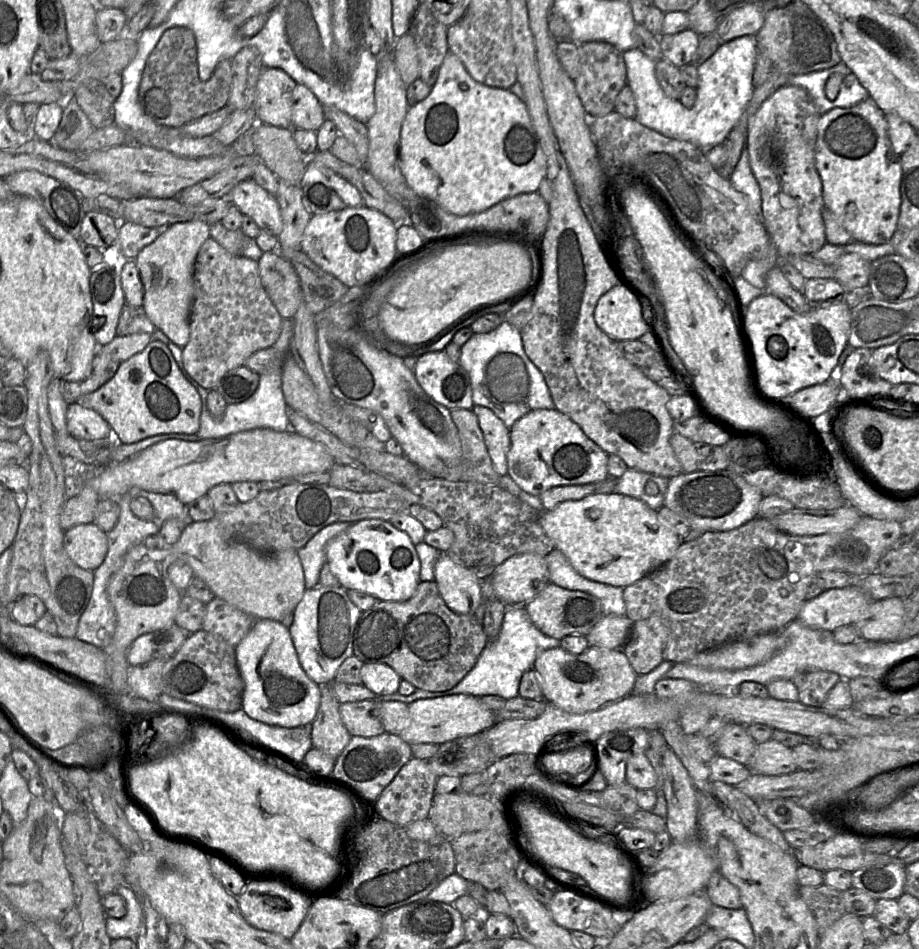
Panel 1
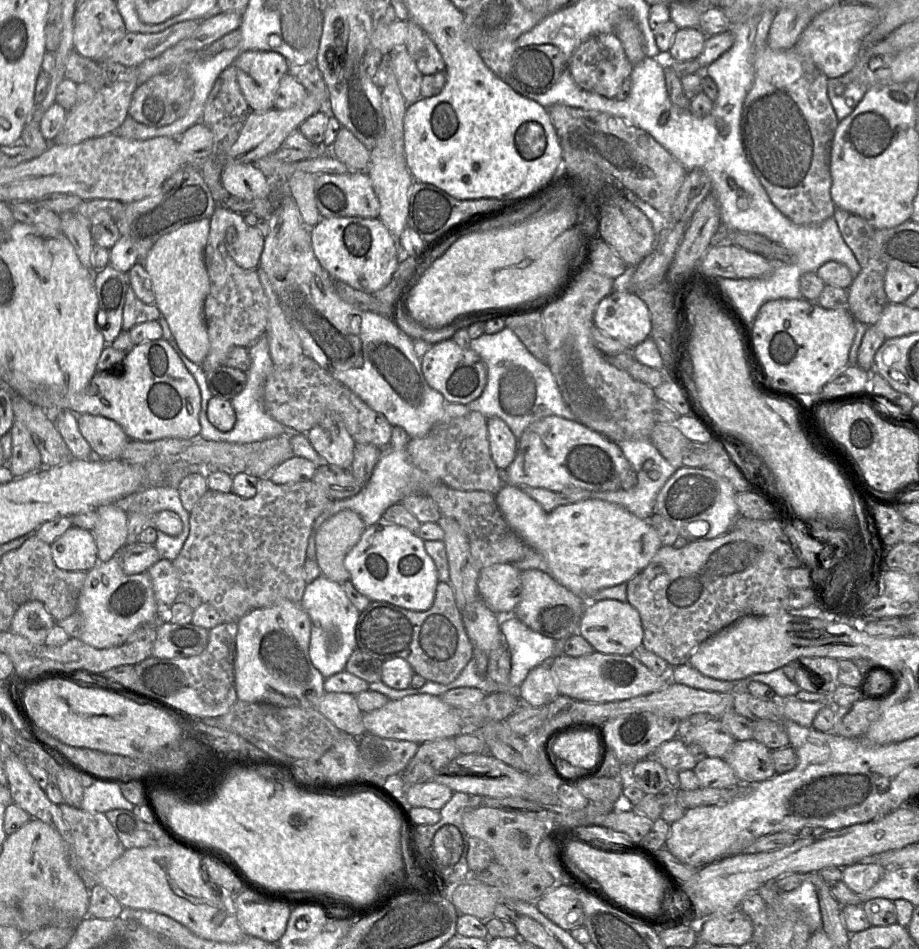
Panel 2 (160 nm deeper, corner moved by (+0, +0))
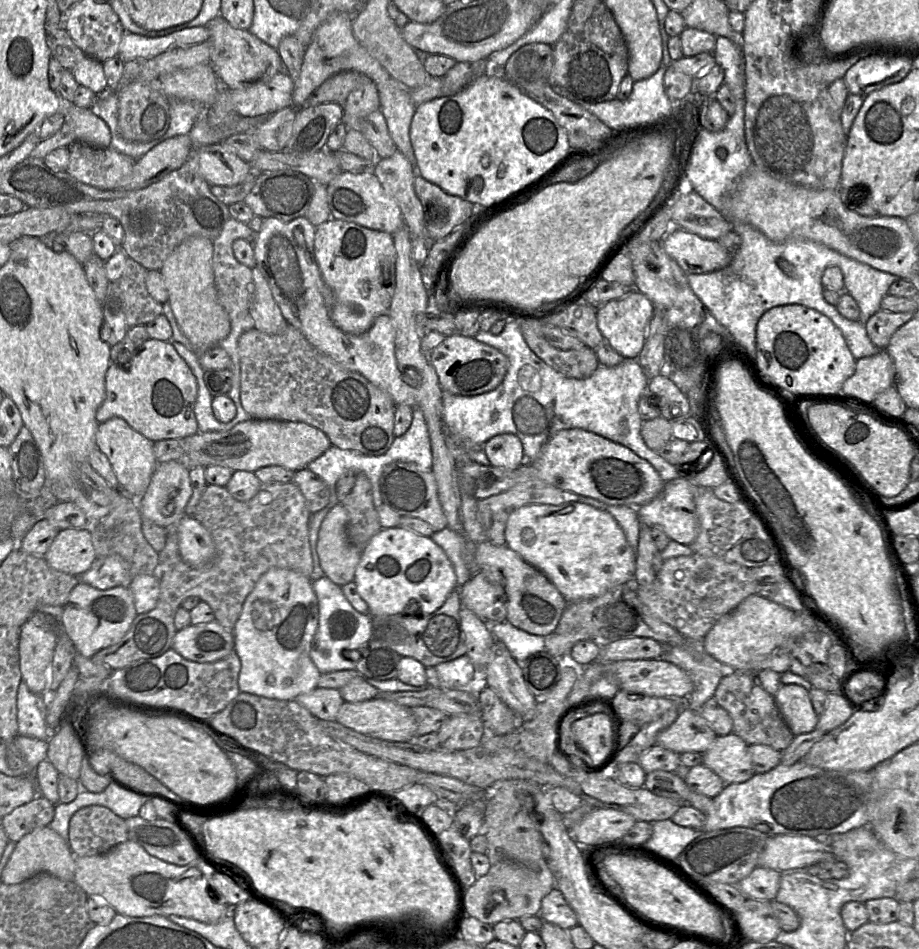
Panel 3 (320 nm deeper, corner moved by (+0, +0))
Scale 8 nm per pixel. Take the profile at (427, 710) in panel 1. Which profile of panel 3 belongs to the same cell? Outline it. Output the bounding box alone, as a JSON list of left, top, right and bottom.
[336,698,416,742]

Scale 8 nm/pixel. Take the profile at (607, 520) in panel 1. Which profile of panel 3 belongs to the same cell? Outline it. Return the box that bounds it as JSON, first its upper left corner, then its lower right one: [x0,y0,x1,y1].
[505,501,636,603]

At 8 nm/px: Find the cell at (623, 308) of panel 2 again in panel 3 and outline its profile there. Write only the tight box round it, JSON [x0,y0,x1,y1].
[596,289,653,359]

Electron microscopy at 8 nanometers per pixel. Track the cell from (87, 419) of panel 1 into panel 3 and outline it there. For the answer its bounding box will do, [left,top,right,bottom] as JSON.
[95,417,159,499]

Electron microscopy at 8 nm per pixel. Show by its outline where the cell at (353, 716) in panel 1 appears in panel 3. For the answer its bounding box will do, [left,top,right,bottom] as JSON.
[296,687,344,721]

